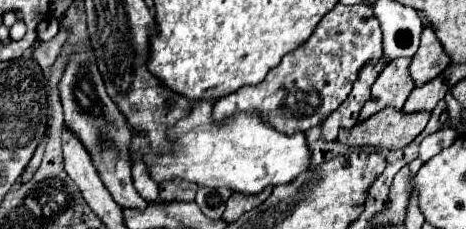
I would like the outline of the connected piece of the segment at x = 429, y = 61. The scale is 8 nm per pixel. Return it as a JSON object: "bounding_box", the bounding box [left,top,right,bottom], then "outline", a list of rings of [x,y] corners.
{"bounding_box":[408,27,450,87],"outline":[[[424,27],[422,37],[420,37],[420,47],[408,65],[408,73],[414,81],[414,85],[420,87],[420,85],[432,81],[448,67],[448,63],[450,63],[450,59],[444,53],[432,27]]]}

